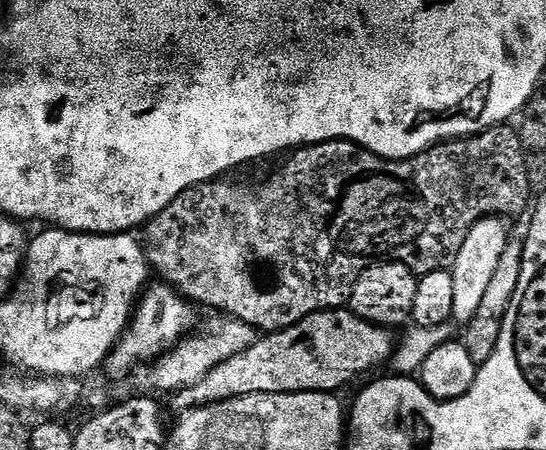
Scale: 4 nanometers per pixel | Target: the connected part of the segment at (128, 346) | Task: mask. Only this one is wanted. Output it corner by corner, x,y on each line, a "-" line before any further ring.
162,281
152,282
138,300
127,330
120,335
119,342
109,356
112,369
131,373
140,366
141,361
154,361
171,350
196,326
194,309
196,310
175,288

